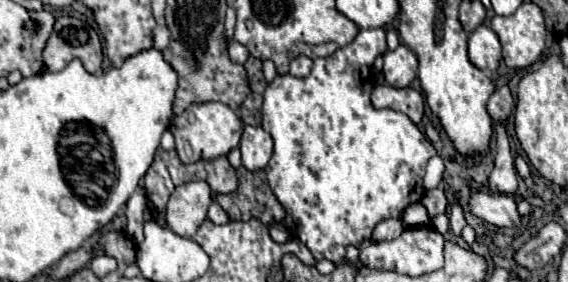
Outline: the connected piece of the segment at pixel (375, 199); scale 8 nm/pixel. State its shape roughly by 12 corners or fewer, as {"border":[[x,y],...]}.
{"border":[[383,28],[263,94],[267,182],[315,260],[401,218],[435,148],[371,104]]}

